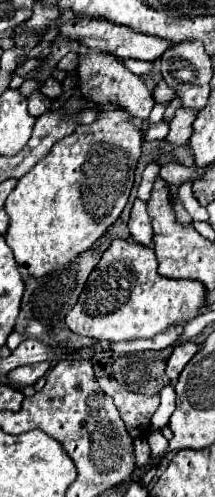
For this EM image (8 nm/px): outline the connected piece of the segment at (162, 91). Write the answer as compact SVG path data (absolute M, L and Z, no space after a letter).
M160 79L158 81L158 85L154 87L154 101L156 103L164 103L164 101L172 101L174 99L174 89L170 89L168 85L166 85L166 81L164 79Z

